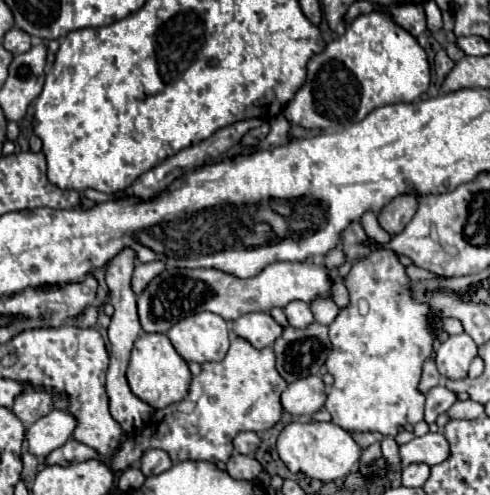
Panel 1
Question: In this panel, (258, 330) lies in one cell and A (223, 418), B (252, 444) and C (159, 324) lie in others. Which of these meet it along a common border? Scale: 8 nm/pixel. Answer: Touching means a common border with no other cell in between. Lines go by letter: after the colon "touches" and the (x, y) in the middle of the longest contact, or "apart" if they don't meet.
A: touches (251, 343)
B: apart
C: touches (249, 313)

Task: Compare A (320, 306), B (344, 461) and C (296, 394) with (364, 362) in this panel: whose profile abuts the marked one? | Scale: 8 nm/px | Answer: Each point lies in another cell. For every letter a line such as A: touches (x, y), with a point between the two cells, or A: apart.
A: touches (335, 317)
B: touches (340, 427)
C: touches (326, 398)

